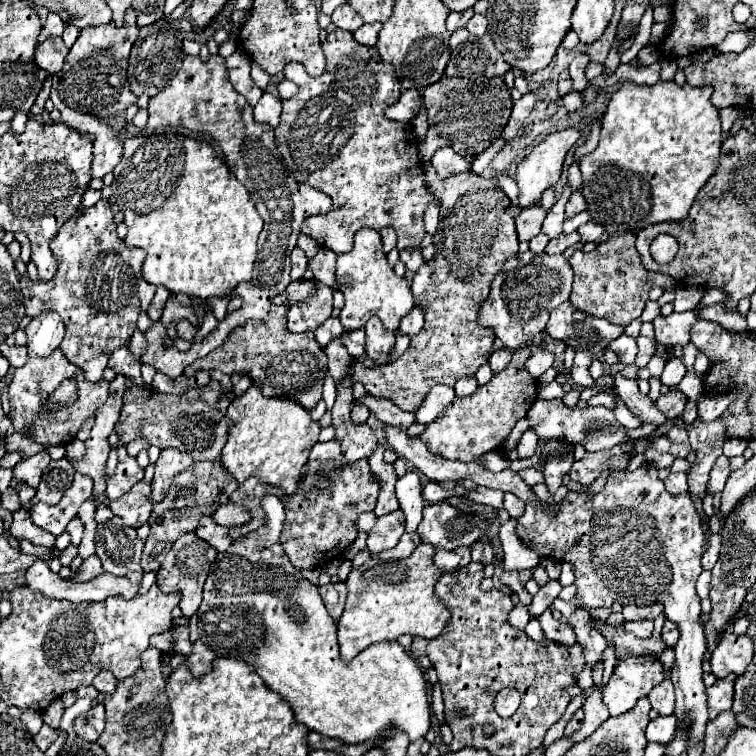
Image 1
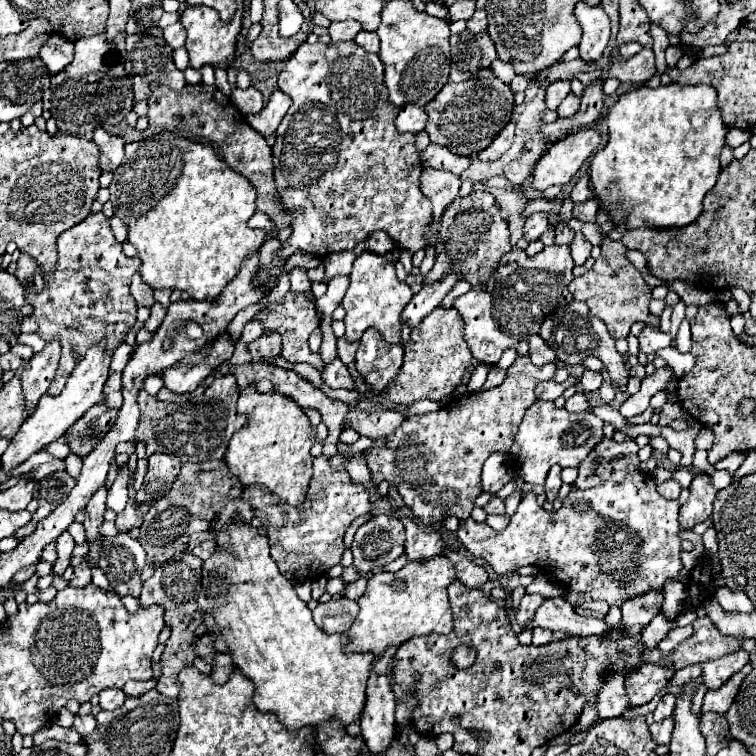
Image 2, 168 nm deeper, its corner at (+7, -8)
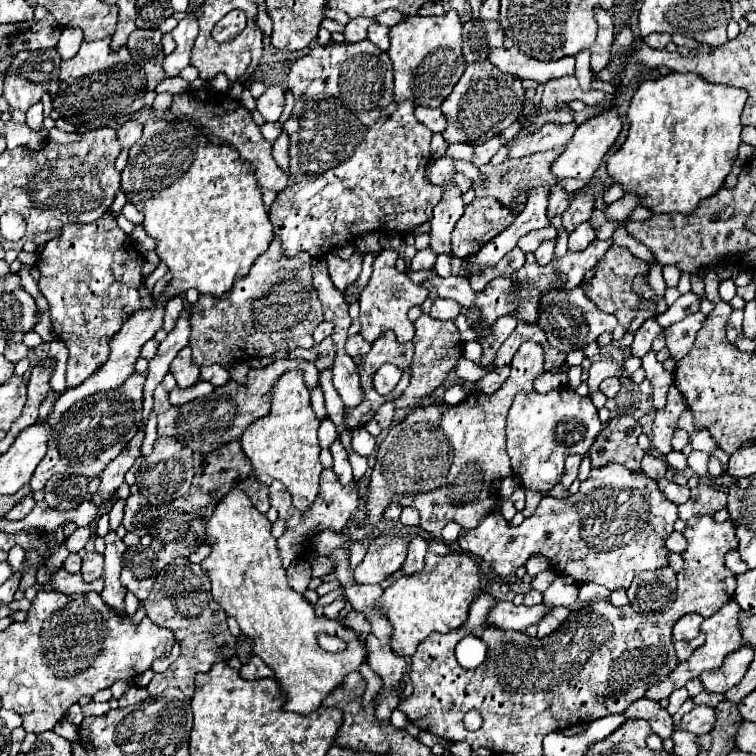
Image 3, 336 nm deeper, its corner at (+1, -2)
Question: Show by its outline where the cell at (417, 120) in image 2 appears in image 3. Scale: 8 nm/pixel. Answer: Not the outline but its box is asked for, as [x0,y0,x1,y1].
[416,108,446,132]

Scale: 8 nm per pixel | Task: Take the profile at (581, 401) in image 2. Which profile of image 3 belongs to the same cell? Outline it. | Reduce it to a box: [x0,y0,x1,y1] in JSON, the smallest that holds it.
[588,358,622,390]

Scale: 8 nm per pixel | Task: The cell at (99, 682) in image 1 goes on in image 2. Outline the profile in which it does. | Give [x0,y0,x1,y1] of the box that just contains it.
[98,688,126,710]

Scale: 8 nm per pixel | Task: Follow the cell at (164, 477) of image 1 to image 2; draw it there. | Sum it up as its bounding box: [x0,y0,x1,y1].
[136,454,180,504]

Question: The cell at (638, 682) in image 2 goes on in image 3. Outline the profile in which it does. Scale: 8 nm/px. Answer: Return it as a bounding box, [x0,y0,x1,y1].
[644,598,750,702]

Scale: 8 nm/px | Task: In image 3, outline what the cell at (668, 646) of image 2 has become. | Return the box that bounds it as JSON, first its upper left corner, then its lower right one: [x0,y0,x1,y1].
[676,634,704,662]

